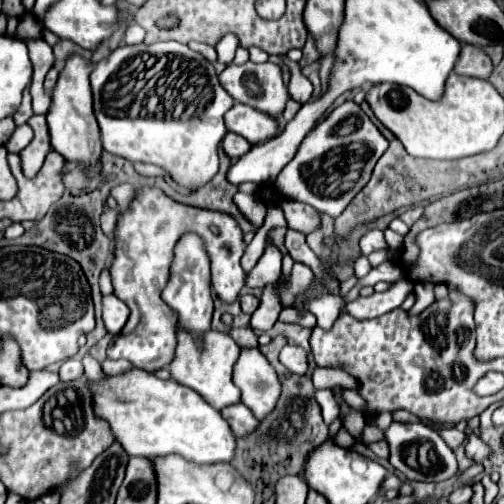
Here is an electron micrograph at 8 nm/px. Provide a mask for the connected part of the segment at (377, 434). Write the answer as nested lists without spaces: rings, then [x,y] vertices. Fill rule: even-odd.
[[[366,424],[361,437],[365,444],[370,444],[370,442],[376,442],[376,440],[382,440],[384,438],[384,432],[380,428],[376,428],[376,426],[368,426]]]

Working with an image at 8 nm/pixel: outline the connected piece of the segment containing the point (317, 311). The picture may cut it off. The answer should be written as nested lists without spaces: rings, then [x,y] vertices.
[[[354,286],[346,296],[338,296],[338,294],[322,294],[322,296],[318,296],[318,298],[312,298],[310,302],[308,302],[308,312],[312,312],[316,318],[318,318],[318,326],[320,328],[324,328],[324,330],[328,330],[332,324],[334,324],[334,320],[338,318],[338,314],[340,314],[340,310],[342,310],[342,306],[346,306],[348,302],[352,302],[352,300],[356,300],[360,294],[358,294],[358,286]]]

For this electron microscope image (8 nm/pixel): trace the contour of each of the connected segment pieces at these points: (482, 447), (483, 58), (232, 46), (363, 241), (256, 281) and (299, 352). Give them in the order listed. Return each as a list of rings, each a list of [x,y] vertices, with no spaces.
[[[472,434],[470,438],[468,438],[468,442],[466,442],[466,456],[468,458],[472,458],[472,460],[476,460],[476,462],[482,462],[484,458],[488,458],[490,456],[490,446],[486,444],[486,442],[482,442],[476,434]]]
[[[468,44],[462,46],[460,62],[456,62],[456,74],[488,80],[492,70],[494,70],[494,64],[492,64],[490,56],[482,48],[468,46]]]
[[[226,34],[218,44],[216,44],[216,52],[218,52],[218,62],[228,64],[234,58],[236,48],[240,46],[240,40],[236,34]]]
[[[368,230],[368,232],[360,238],[360,250],[362,250],[362,254],[368,256],[370,252],[374,252],[374,250],[378,250],[378,248],[386,248],[382,230]]]
[[[268,246],[258,264],[246,274],[248,288],[264,288],[278,280],[282,270],[282,252],[276,246]]]
[[[284,346],[280,352],[280,362],[296,374],[306,374],[308,362],[306,362],[306,352],[300,346]]]

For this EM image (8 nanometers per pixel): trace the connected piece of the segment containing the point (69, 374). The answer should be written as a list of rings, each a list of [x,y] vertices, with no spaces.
[[[70,358],[70,360],[66,360],[60,366],[58,374],[60,374],[60,380],[62,382],[70,382],[70,380],[76,380],[76,378],[82,378],[84,376],[84,366],[82,366],[82,362]]]

